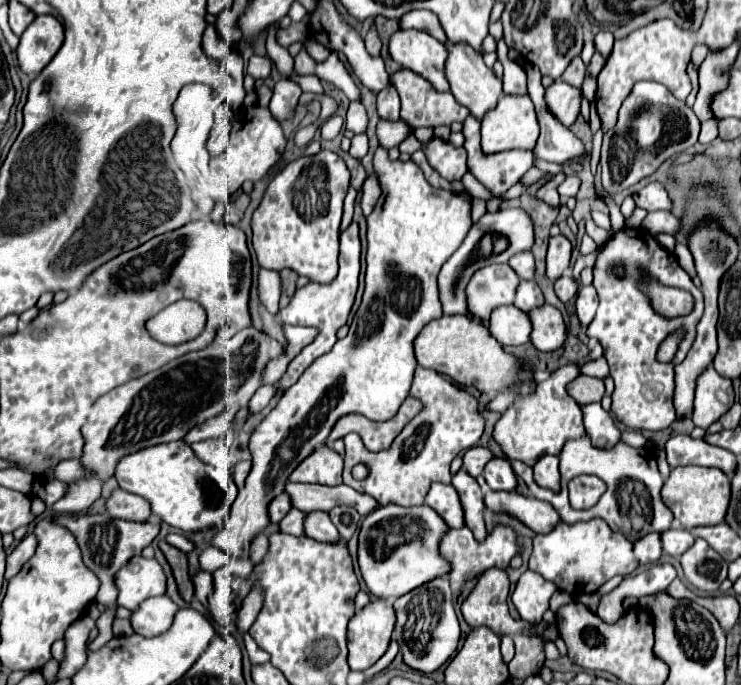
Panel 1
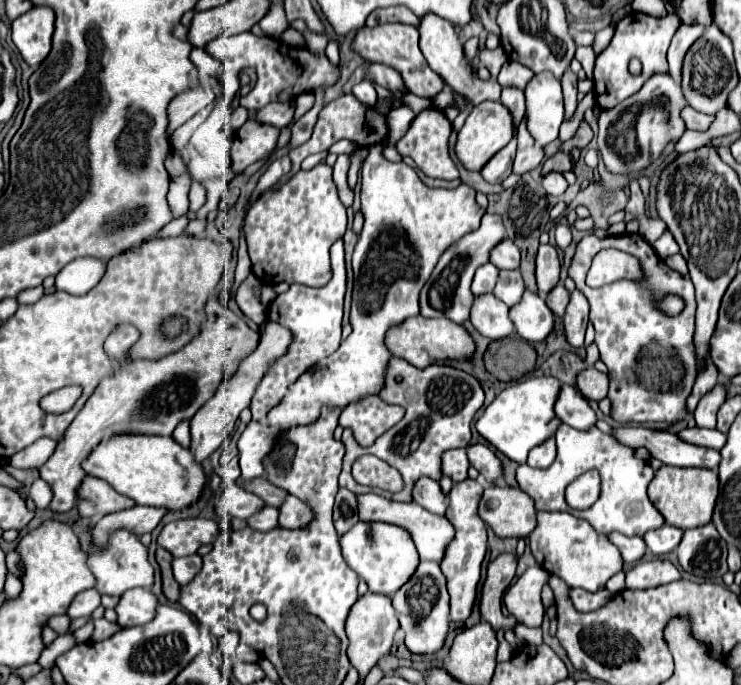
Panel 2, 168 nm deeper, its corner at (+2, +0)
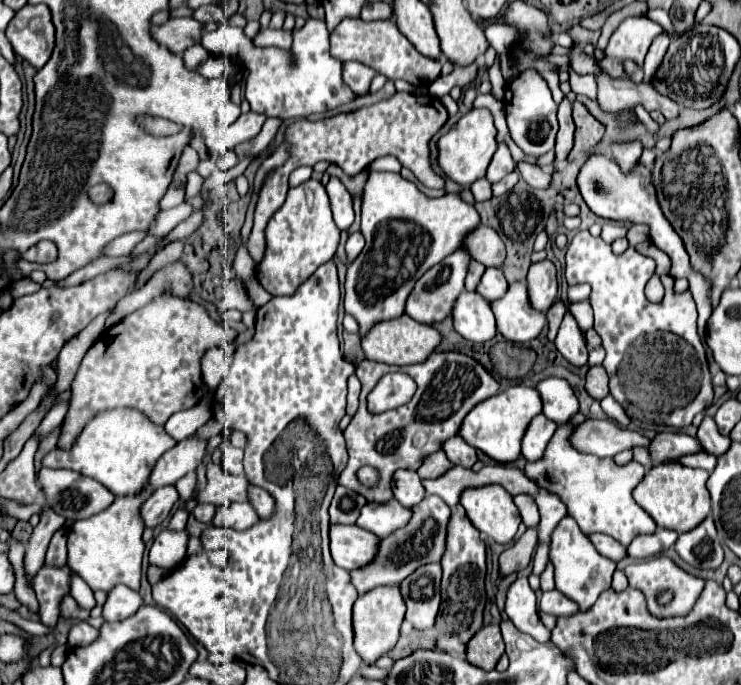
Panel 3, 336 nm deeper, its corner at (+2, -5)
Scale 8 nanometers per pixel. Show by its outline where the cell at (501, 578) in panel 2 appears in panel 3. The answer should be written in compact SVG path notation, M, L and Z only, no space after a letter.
M529 527L519 537L519 541L515 541L513 547L509 547L507 551L501 553L501 557L499 557L501 577L525 569L529 565L529 561L531 561L531 555L533 555L535 545L537 545L537 527Z

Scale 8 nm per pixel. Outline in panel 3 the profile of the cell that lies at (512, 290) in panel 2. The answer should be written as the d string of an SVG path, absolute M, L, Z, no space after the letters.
M487 267L479 285L477 285L477 293L483 295L487 301L493 301L497 297L501 297L507 289L507 279L503 277L503 271L497 267Z

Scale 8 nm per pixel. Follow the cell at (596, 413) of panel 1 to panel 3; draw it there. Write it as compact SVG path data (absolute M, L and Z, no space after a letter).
M549 377L537 385L539 397L543 401L543 415L555 423L567 423L573 413L579 411L579 401L565 379Z

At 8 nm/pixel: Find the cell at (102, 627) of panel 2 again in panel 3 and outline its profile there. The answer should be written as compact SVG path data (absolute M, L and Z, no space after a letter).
M79 621L71 627L67 643L71 647L79 647L79 645L89 645L93 639L97 639L97 629L91 627L87 621Z

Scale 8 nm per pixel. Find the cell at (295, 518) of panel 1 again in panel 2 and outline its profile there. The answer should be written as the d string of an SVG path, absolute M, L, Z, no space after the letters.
M267 506L257 516L249 518L247 524L255 530L273 530L279 526L279 510L273 506Z

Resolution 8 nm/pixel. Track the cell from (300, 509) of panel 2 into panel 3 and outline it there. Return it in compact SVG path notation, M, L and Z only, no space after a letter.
M249 485L249 487L251 487L249 503L253 505L253 509L257 509L257 515L259 515L259 517L269 517L269 515L273 515L273 511L275 511L275 501L273 501L273 497L271 497L265 489L261 489L261 487L257 487L257 485Z

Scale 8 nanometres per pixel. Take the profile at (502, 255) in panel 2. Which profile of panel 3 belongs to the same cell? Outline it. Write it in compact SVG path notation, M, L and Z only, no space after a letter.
M479 225L471 233L467 233L461 249L467 249L475 261L487 267L501 267L501 263L505 261L505 245L501 237L487 225Z

